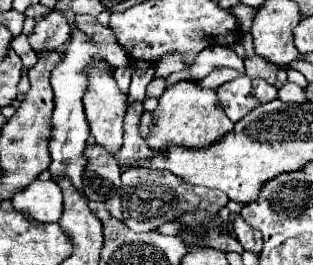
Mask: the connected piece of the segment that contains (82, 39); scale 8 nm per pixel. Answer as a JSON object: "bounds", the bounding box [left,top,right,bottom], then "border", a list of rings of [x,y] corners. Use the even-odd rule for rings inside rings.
{"bounds":[49,30,101,196],"border":[[[75,30],[71,34],[71,42],[69,42],[61,62],[55,66],[55,70],[51,74],[51,86],[55,92],[55,112],[53,112],[53,138],[49,142],[49,152],[51,152],[49,172],[51,172],[51,180],[55,180],[55,182],[59,182],[59,178],[63,178],[63,176],[69,178],[81,196],[85,196],[81,176],[83,176],[83,168],[87,162],[83,150],[85,150],[87,138],[91,134],[89,122],[83,112],[81,98],[85,94],[85,66],[89,62],[93,62],[93,58],[101,58],[97,48],[93,48],[89,44],[89,38],[81,30]]]}

